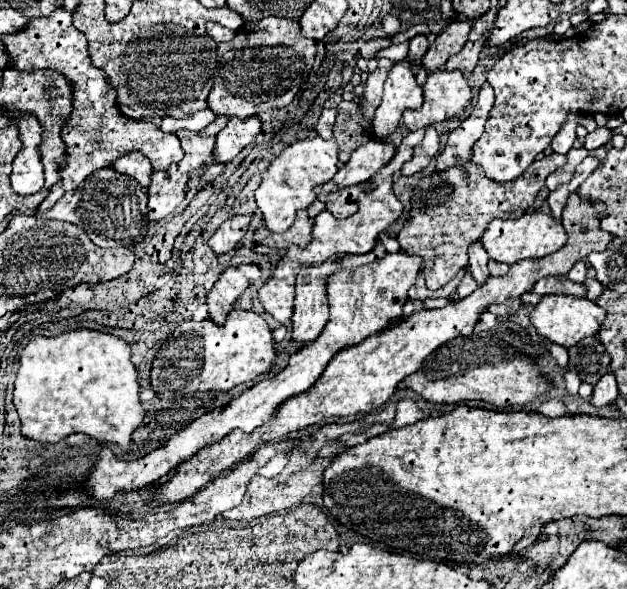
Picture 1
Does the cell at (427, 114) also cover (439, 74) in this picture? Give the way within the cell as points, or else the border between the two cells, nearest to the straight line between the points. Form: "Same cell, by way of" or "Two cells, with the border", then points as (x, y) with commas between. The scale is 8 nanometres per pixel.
Same cell, by way of (431, 115)

